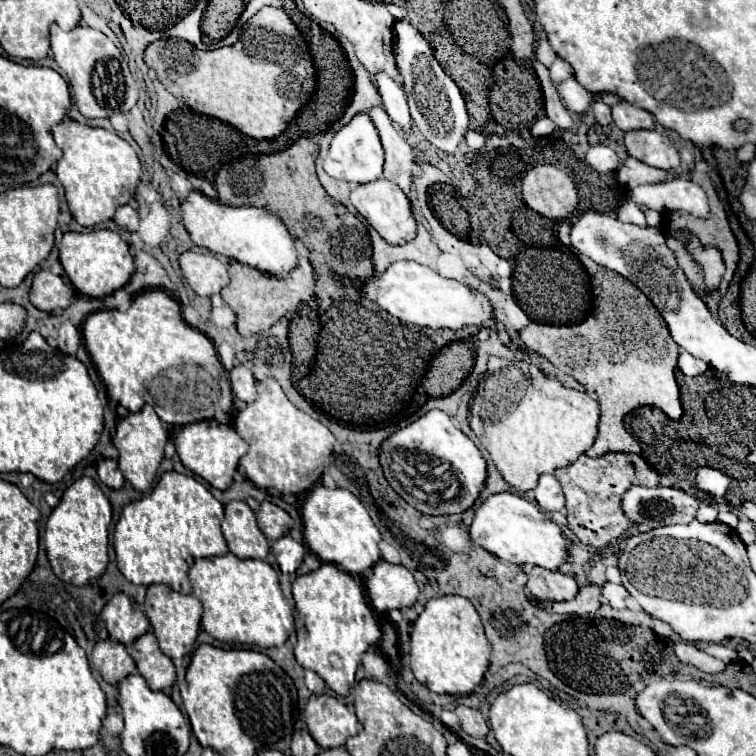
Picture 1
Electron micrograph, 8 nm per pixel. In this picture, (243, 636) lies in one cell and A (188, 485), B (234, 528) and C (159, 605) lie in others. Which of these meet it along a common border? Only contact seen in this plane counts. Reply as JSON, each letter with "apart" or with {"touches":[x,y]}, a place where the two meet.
{"A":{"touches":[194,562]},"B":{"touches":[247,558]},"C":{"touches":[201,606]}}

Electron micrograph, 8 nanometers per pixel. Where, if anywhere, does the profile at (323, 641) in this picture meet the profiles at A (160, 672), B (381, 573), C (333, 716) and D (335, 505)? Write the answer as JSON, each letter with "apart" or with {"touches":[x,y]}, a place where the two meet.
{"A":"apart","B":{"touches":[367,599]},"C":{"touches":[336,695]},"D":{"touches":[339,567]}}

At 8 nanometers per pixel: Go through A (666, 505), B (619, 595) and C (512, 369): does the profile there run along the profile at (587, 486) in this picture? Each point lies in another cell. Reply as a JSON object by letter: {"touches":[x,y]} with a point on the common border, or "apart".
{"A":{"touches":[624,492]},"B":"apart","C":{"touches":[569,463]}}

